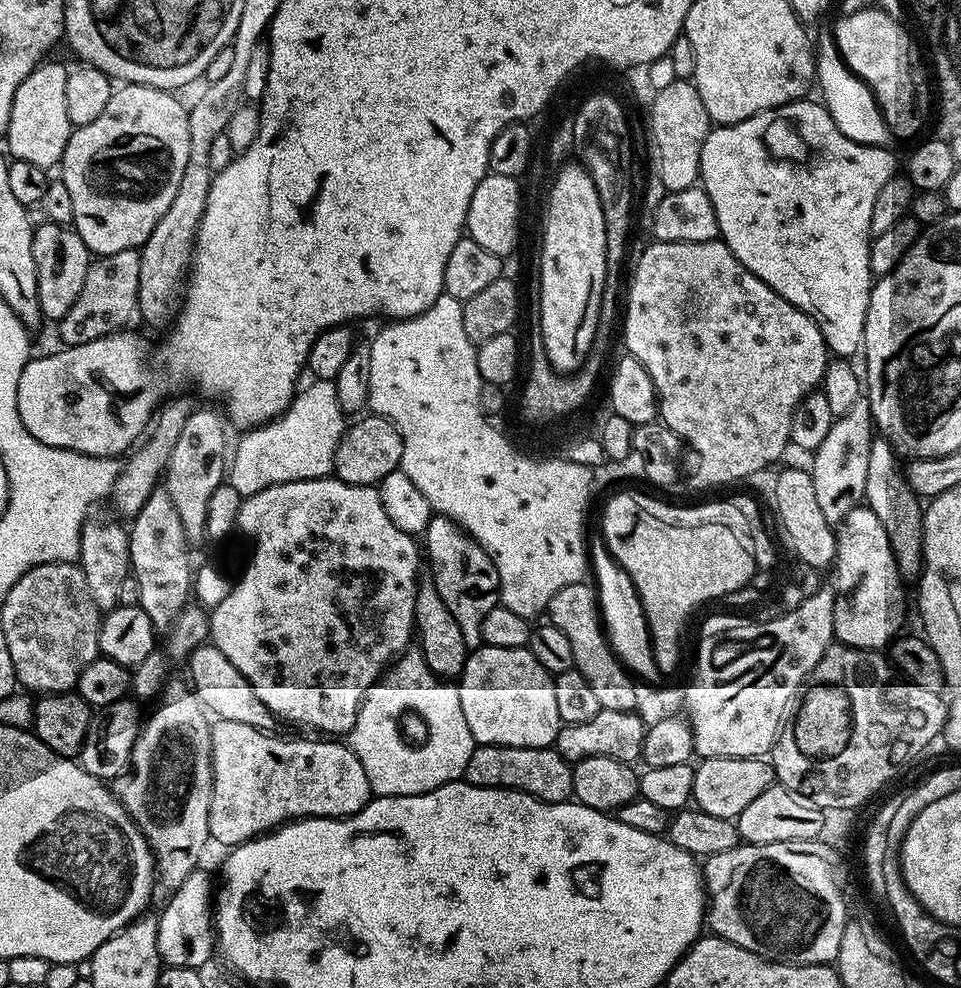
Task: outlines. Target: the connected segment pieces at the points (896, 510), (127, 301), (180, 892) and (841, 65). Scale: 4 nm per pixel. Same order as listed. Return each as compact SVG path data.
M873 439L870 458L866 466L866 490L863 503L882 521L886 538L890 538L890 550L894 550L894 562L905 581L912 582L924 570L924 509L921 497L908 485L904 477L901 457L890 441Z
M135 248L122 250L109 256L97 255L86 270L86 282L82 285L82 294L74 301L74 306L66 310L66 314L58 322L60 328L60 344L71 346L94 342L94 338L102 338L111 332L119 332L131 316L138 312L140 299L140 254Z
M198 866L188 875L186 882L182 882L182 886L175 889L175 891L171 893L171 896L172 898L169 900L168 905L166 905L161 912L158 912L158 954L160 955L161 961L163 961L163 963L170 968L194 968L197 970L203 969L203 964L211 958L212 952L214 956L214 949L217 947L216 930L214 927L214 884L212 888L211 874L204 869L204 866Z
M831 29L822 31L816 37L816 84L822 92L821 101L842 134L859 144L874 144L877 147L887 147L893 141L892 132L885 124L872 92L864 81L853 75L848 65L842 59L835 44Z

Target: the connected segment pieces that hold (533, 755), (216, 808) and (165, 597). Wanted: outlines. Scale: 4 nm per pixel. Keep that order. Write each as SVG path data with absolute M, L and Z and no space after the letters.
M498 744L477 745L473 750L469 762L466 764L463 779L465 783L476 785L479 788L508 788L517 789L519 792L530 794L536 800L547 804L567 803L573 792L573 774L569 761L562 759L556 750L538 747L502 747Z
M216 720L210 734L212 751L212 797L210 798L210 818L208 834L213 841L227 846L245 844L257 836L280 827L293 820L307 820L310 816L342 820L346 816L358 814L373 799L370 778L362 770L347 743L332 738L312 738L316 740L287 740L272 732L263 732L243 722Z
M167 487L156 488L146 500L146 506L131 517L128 541L132 555L131 575L138 578L138 591L142 594L138 606L150 614L150 622L157 630L171 629L180 611L189 603L194 563L188 557L190 542L186 530L182 530L182 518L178 518Z

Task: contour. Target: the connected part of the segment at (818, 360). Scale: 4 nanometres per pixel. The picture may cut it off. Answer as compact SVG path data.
M717 238L710 242L662 242L656 240L652 242L652 245L641 254L636 260L636 269L632 272L632 285L628 288L628 309L623 309L622 320L624 316L624 344L626 347L627 355L633 356L639 364L644 367L646 374L650 374L650 378L654 382L656 387L656 395L658 397L658 420L667 426L670 430L674 430L674 434L678 434L678 438L686 445L690 451L696 455L696 465L692 468L692 484L696 488L716 488L719 484L732 484L735 480L744 480L747 476L756 476L763 468L768 468L780 455L784 452L784 447L789 447L792 435L790 434L790 426L792 425L792 419L794 418L794 410L798 406L798 402L802 402L805 396L808 396L811 392L817 391L821 387L821 380L824 377L824 371L827 370L827 366L830 361L830 353L826 342L824 341L824 335L822 330L818 330L818 326L809 316L802 310L798 310L790 302L786 302L786 298L779 296L773 288L766 282L759 280L756 275L749 270L746 266L742 266L742 262L738 262L738 258L731 250L724 245L723 240Z

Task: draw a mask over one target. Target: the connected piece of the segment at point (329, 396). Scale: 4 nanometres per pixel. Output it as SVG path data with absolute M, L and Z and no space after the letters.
M316 380L314 386L297 391L292 397L288 409L278 417L269 419L268 423L245 431L236 444L236 453L231 453L230 467L226 472L227 483L232 484L241 496L253 496L258 490L266 490L282 482L299 480L322 480L333 475L335 448L346 429L346 414L338 406L336 385L331 380Z

